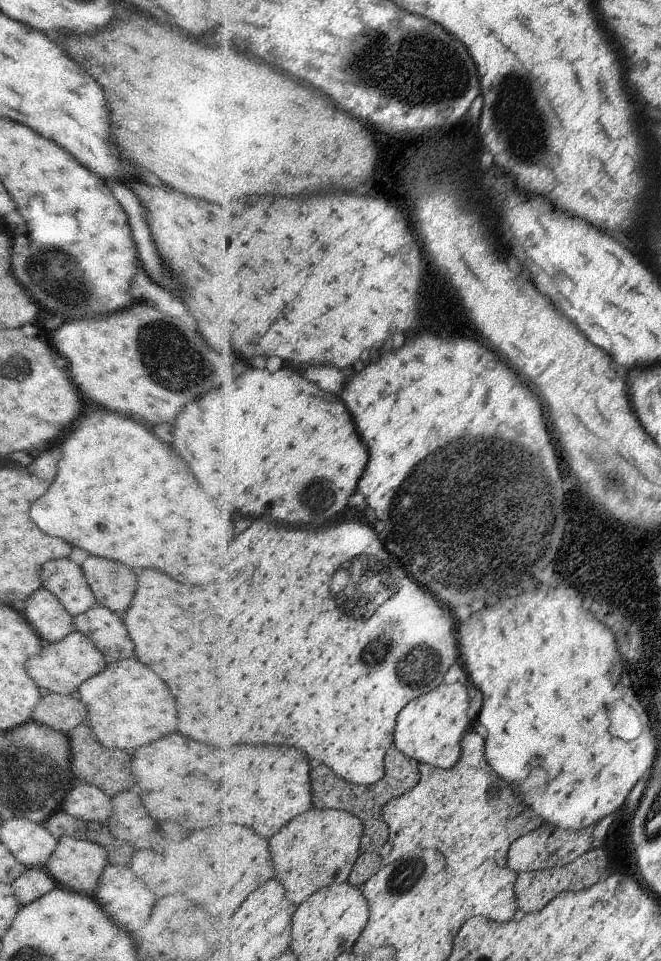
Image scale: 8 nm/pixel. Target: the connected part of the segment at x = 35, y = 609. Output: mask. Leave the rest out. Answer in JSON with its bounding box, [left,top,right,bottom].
[20,587,74,643]

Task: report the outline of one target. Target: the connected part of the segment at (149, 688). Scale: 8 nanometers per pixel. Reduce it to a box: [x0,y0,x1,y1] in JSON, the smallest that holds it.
[75,658,176,752]

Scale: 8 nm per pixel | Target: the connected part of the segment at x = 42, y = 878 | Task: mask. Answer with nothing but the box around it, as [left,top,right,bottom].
[12,867,58,906]

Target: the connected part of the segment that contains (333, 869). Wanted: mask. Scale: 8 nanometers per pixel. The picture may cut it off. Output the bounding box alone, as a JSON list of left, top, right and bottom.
[272,809,364,907]

